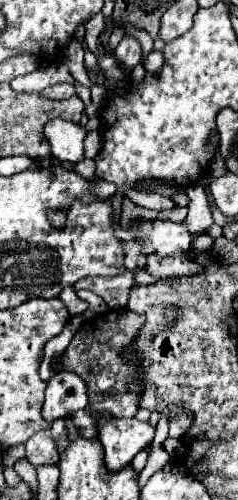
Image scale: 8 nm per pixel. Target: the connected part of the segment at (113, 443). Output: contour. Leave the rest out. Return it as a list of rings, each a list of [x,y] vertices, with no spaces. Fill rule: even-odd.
[[[98,417],[98,441],[104,447],[104,463],[108,471],[120,471],[134,455],[154,439],[148,421]]]

